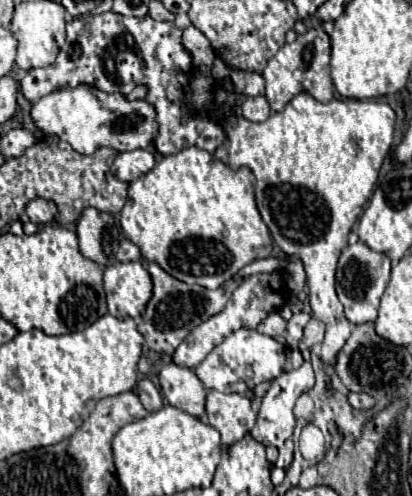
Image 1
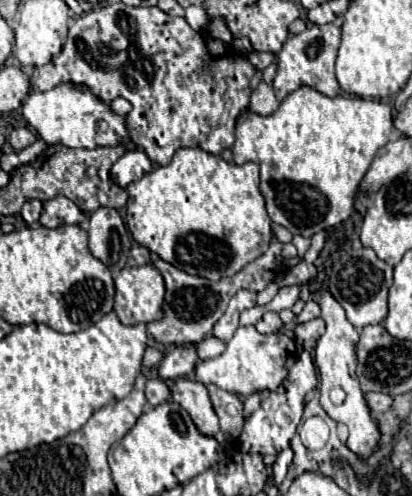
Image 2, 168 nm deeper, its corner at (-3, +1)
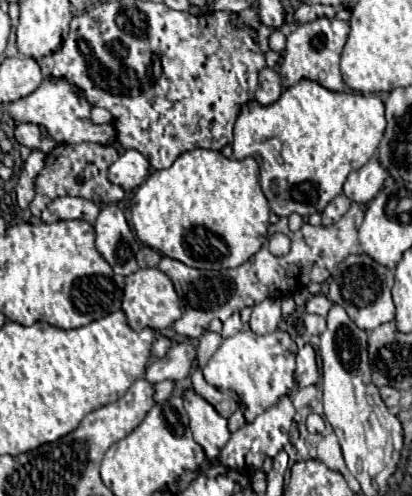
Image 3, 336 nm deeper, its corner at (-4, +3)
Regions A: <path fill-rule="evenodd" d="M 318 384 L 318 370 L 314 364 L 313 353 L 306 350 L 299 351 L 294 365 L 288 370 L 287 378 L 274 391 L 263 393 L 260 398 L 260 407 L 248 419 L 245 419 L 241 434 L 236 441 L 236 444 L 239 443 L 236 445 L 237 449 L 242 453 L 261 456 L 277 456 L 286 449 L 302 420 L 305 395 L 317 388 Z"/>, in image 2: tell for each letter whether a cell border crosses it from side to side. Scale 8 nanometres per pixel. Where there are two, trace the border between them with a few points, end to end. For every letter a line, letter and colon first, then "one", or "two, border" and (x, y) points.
A: one

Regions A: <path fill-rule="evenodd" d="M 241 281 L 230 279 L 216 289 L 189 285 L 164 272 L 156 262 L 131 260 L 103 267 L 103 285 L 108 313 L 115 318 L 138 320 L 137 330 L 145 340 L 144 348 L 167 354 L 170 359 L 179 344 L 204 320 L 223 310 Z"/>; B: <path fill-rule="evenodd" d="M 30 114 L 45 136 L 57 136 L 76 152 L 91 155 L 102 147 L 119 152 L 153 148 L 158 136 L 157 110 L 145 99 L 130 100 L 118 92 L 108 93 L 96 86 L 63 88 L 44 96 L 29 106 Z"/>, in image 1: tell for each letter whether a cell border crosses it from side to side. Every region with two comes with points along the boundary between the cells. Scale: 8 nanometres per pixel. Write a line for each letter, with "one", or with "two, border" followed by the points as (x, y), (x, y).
A: two, border (144, 262), (144, 267), (150, 276), (152, 289), (151, 296), (138, 319)
B: one

